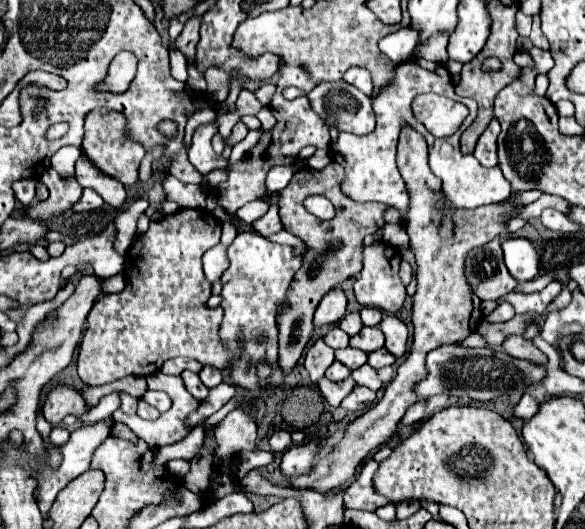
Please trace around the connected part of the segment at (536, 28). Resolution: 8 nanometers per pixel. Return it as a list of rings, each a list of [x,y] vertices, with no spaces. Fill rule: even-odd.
[[[533,16],[533,30],[531,30],[531,36],[529,38],[531,38],[533,46],[543,48],[543,50],[549,50],[549,42],[547,42],[547,38],[541,32],[541,20],[539,20],[539,16]]]

